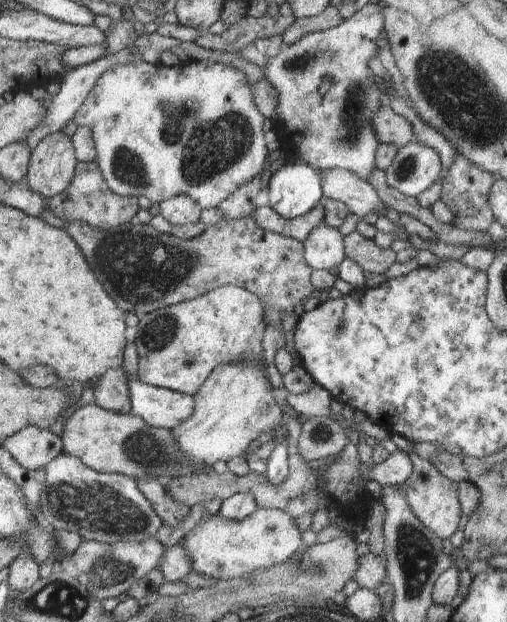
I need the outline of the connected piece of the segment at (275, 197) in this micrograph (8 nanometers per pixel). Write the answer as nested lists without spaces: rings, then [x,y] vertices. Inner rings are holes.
[[[304,162],[285,163],[269,179],[270,207],[283,218],[294,219],[308,213],[319,204],[323,191],[320,172]]]

